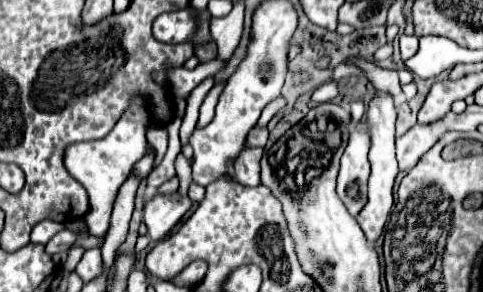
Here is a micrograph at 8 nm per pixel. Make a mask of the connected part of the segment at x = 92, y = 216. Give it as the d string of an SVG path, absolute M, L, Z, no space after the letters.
M133 95L129 107L125 109L125 113L121 115L117 125L105 139L89 141L89 143L75 143L75 145L67 147L67 153L65 153L67 171L79 183L83 183L83 187L89 193L91 205L85 215L89 235L103 236L107 232L115 193L117 193L119 185L127 179L129 167L133 167L133 163L137 163L145 155L145 145L147 145L145 133L147 133L149 125L151 125L149 111L145 111L145 103L141 103L141 99L137 99L137 95Z

